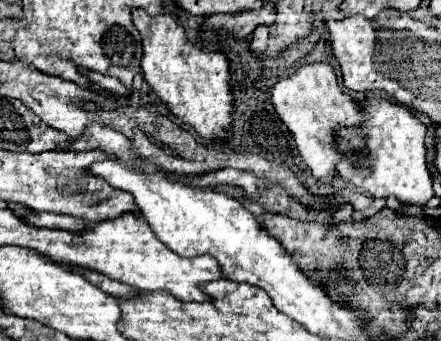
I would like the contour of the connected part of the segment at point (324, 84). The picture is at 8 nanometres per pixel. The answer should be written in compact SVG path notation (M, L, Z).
M324 61L300 65L292 75L276 81L276 85L272 87L270 101L276 113L280 115L282 123L292 133L296 147L304 163L312 171L312 175L320 181L330 181L336 175L334 169L340 159L340 155L336 153L336 143L334 143L334 129L344 127L344 125L350 127L364 121L360 107L338 85L332 65Z

